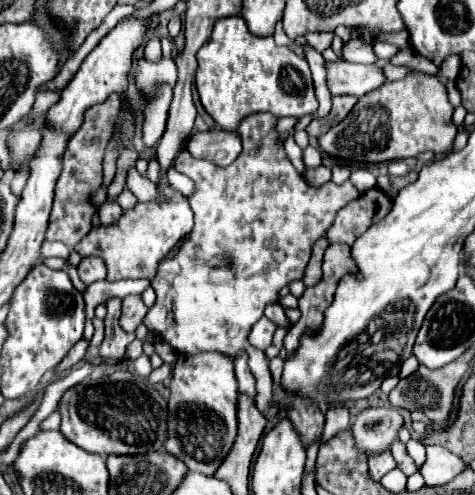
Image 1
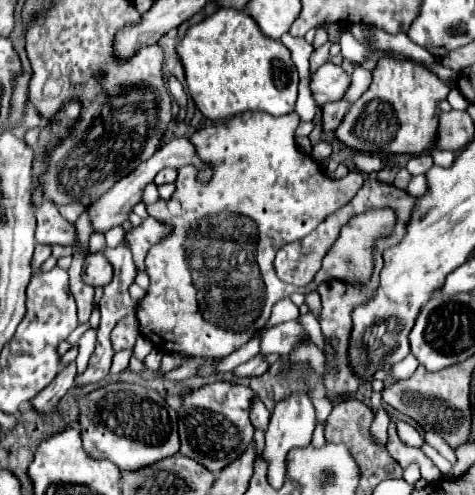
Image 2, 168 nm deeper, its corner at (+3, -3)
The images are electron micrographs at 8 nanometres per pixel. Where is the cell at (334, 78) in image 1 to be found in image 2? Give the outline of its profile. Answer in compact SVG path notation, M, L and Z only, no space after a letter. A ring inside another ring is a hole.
M325 62L311 76L311 92L317 106L341 100L351 86L351 76L337 64Z

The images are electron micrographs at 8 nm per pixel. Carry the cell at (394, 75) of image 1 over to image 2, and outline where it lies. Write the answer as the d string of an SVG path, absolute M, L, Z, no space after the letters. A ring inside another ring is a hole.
M357 68L353 72L353 76L351 76L351 80L353 80L353 86L351 86L351 90L349 90L349 94L345 98L349 102L355 102L369 88L369 84L371 84L371 72L365 70L365 68Z

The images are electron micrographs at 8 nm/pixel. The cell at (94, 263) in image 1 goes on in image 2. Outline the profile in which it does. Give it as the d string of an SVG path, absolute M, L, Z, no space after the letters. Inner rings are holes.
M101 252L89 254L83 266L83 282L89 286L105 286L113 278L113 268Z

